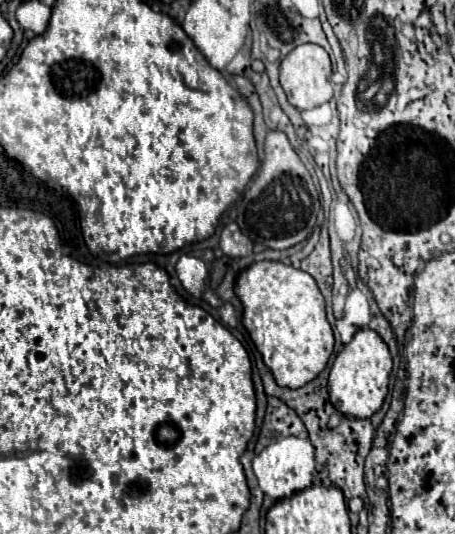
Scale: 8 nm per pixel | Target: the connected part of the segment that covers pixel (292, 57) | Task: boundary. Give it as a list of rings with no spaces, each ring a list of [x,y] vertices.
[[[305,43],[297,45],[283,61],[281,61],[281,87],[287,93],[287,99],[299,111],[313,109],[317,105],[327,103],[333,97],[333,83],[331,83],[331,61],[327,51],[321,45]]]

